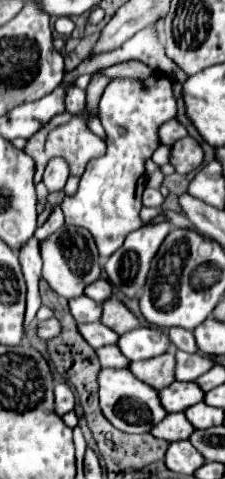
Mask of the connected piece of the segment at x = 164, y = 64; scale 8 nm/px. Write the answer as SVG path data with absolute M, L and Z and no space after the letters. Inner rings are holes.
M152 24L148 28L144 28L142 32L138 32L134 38L130 38L126 44L122 44L122 48L116 48L114 52L108 54L98 54L86 62L82 62L78 66L78 70L72 70L66 74L64 82L74 80L80 74L94 74L100 68L118 64L118 62L126 62L126 60L140 60L146 66L158 70L158 72L166 72L166 74L174 74L178 84L184 84L184 80L188 80L188 74L184 74L166 54L164 54L164 42L160 36L160 28L158 24Z

